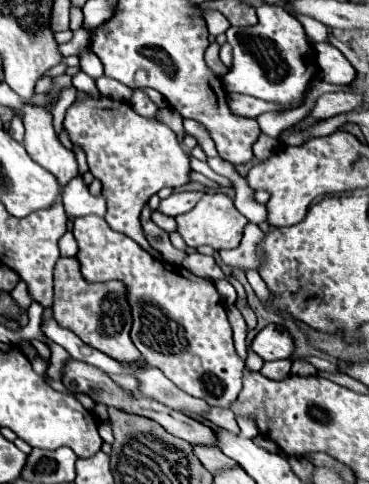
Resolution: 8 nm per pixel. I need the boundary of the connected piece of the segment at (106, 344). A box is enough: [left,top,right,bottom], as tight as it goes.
[53,257,143,365]

